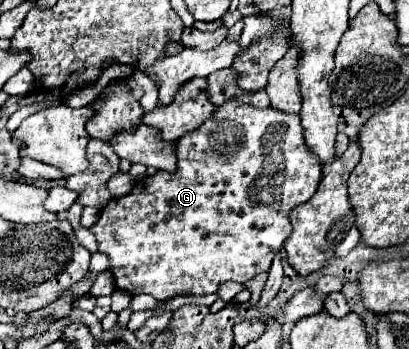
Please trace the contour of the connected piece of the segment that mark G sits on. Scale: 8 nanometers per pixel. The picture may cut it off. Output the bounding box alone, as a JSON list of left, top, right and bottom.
[89,102,321,302]

